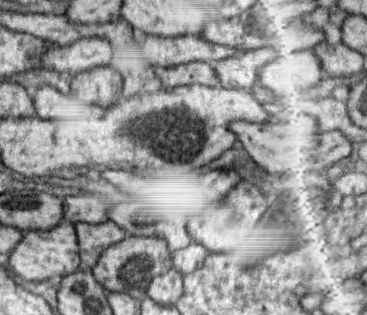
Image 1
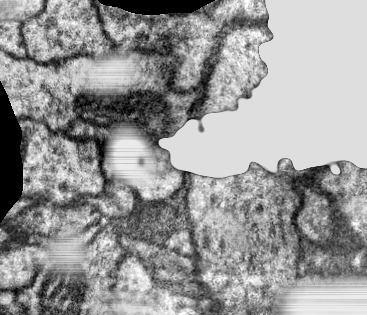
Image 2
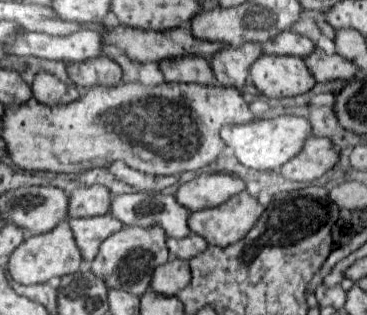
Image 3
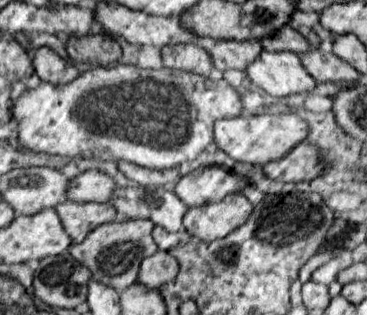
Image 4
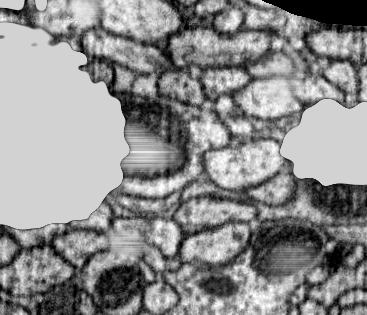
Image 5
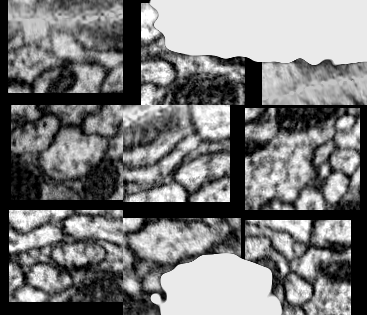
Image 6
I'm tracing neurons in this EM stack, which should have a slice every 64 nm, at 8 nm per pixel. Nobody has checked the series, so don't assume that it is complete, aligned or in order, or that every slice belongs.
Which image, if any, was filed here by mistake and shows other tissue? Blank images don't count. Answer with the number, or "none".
2

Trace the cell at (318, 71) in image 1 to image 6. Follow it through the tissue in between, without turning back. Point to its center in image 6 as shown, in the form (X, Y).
(271, 69)

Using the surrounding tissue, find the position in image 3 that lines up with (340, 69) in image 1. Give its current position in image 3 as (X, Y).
(335, 78)

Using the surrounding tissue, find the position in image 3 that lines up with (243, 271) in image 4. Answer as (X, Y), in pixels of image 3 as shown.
(258, 274)

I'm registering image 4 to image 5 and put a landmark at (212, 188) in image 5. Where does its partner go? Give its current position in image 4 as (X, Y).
(215, 158)

